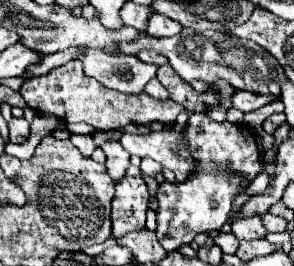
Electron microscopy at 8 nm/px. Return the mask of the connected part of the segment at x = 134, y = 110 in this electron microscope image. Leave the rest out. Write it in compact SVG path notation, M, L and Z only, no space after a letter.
M81 60L67 62L65 66L55 68L45 76L27 78L21 86L21 96L25 98L29 108L41 114L55 114L65 122L87 122L99 130L119 128L127 124L151 124L155 120L169 126L177 120L181 112L185 112L185 108L173 100L153 100L147 94L125 96L121 92L113 92L105 88L101 82L87 76L83 72Z

